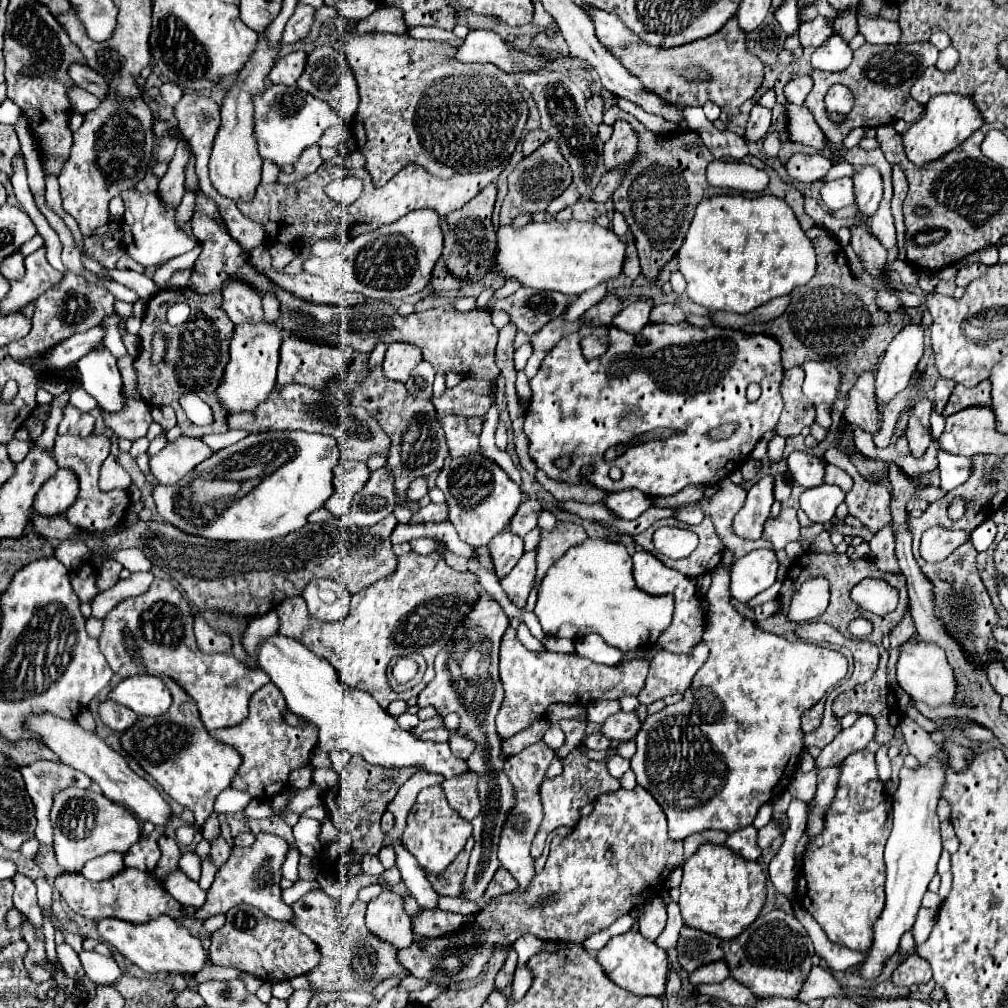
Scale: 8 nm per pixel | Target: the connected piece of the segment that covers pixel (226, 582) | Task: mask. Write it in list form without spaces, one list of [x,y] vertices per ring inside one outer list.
[[[394,513],[386,515],[374,527],[356,527],[350,519],[338,517],[328,523],[308,523],[300,531],[286,535],[284,539],[274,539],[272,543],[214,543],[196,535],[184,535],[184,531],[170,523],[140,519],[118,533],[94,539],[88,533],[78,531],[78,527],[72,527],[64,517],[34,517],[36,531],[40,531],[48,541],[64,541],[80,535],[92,553],[138,547],[150,561],[154,561],[154,565],[180,583],[188,601],[198,609],[224,609],[242,617],[264,615],[284,599],[302,595],[304,587],[312,579],[334,579],[344,583],[354,595],[376,581],[390,577],[396,571],[396,555],[392,553],[390,543],[390,533],[396,523]]]

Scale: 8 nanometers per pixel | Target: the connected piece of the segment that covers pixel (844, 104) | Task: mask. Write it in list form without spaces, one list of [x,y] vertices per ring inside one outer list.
[[[840,84],[829,89],[824,101],[829,112],[847,114],[852,109],[852,95],[848,95],[848,88]]]

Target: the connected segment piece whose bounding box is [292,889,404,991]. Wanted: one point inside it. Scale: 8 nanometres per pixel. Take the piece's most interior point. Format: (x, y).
(352, 960)

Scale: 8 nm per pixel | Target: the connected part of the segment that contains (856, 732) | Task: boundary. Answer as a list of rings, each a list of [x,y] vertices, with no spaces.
[[[868,715],[858,717],[858,721],[852,727],[842,729],[840,735],[828,747],[822,749],[820,757],[816,759],[818,769],[834,767],[842,763],[848,755],[864,749],[874,739],[874,731],[876,731],[876,725],[872,723],[872,719],[868,719]]]

